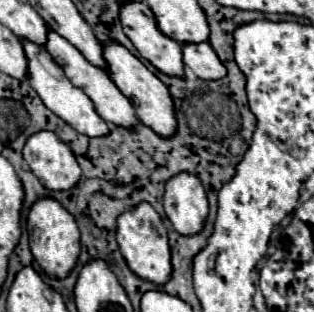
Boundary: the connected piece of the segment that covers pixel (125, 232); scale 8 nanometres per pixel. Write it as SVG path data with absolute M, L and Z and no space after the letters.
M149 203L137 205L131 213L123 213L117 219L117 243L129 269L155 285L165 285L171 279L171 251L167 243L167 229L161 217Z

